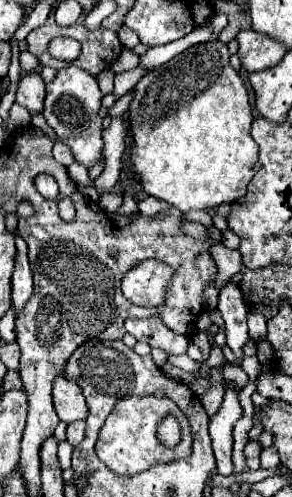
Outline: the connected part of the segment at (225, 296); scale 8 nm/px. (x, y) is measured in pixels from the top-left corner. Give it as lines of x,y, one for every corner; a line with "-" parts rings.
229,280
219,292
217,310
225,320
227,346
233,350
237,362
241,362
243,346
249,340
249,330
247,330
247,304
243,302
241,288
237,286
235,280

